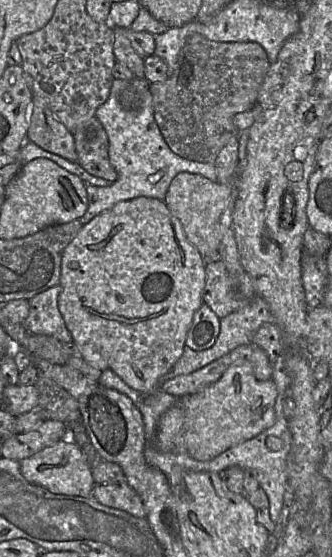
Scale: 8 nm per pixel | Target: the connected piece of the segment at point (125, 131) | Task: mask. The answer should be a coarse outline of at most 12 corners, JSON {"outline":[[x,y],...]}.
{"outline":[[114,78],[96,117],[118,178],[86,185],[82,225],[121,201],[164,201],[215,163],[169,148],[146,78]]}

